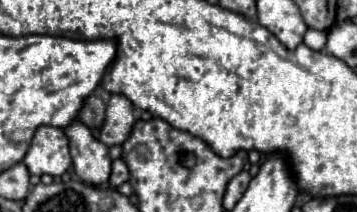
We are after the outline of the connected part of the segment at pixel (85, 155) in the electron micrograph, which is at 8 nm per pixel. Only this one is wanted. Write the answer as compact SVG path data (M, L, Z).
M79 120L65 128L69 136L69 148L73 158L75 174L91 186L101 186L109 182L111 176L111 158L109 148L93 138L91 130L85 128Z

